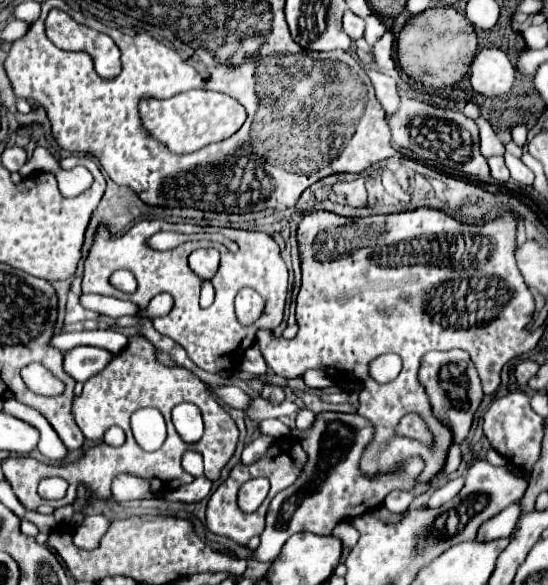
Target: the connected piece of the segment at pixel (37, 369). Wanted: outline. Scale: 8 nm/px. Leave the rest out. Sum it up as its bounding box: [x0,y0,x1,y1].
[22,363,65,392]

